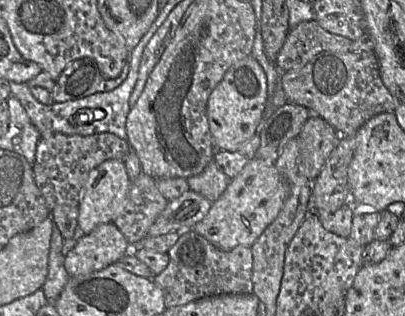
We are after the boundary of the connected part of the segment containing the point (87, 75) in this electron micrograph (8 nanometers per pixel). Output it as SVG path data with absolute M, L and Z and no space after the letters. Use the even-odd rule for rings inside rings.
M90 57L70 62L53 88L53 101L60 103L92 95L97 92L108 92L118 87L129 72L129 57L125 61L121 73L112 79L106 79L99 71L96 61Z

